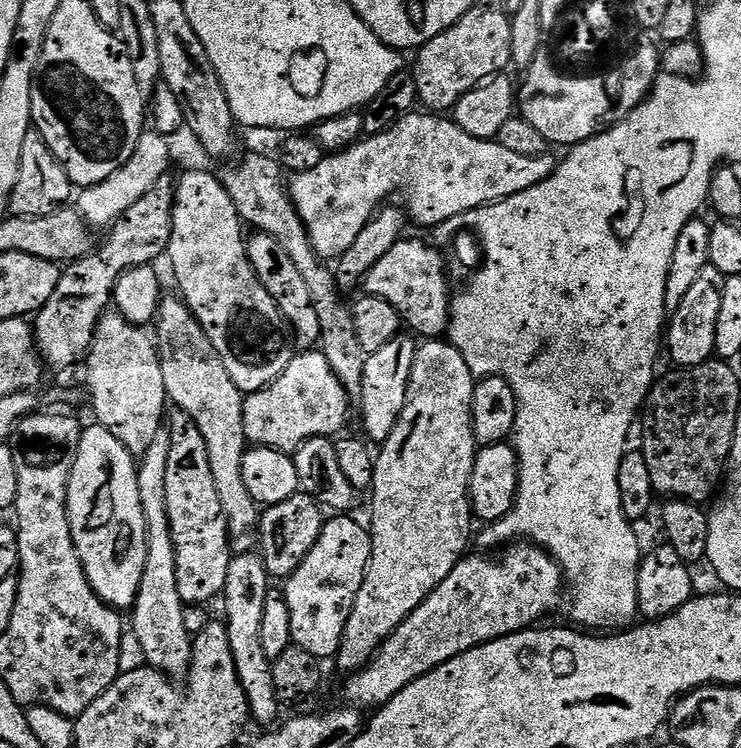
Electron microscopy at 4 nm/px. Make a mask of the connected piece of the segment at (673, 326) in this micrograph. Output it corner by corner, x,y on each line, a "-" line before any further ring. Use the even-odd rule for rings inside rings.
709,263
698,274
692,288
686,293
686,298
678,302
678,310
670,313
670,319
666,324
666,352
672,355
676,368
693,368
713,359
716,351
714,334
718,327
725,279
722,270

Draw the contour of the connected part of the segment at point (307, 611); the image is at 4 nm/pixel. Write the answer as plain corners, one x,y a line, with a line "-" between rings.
336,514
331,518
325,519
324,529
318,538
318,542
314,542
314,550
310,550
310,554
306,554
306,558
302,562
302,566
298,566
298,570
294,570
294,574
289,576
286,583
283,585
282,591
286,602
290,606
290,630
292,631
292,643
297,648
306,650
306,654
314,654
316,659
324,662
326,658
335,657
336,651
340,649
340,639
346,630
346,622
350,618
350,610
354,606
354,598
358,598
358,590
362,590
362,578
368,569
368,563
372,557
372,533
367,527
364,528
356,520
351,520
353,517
348,514

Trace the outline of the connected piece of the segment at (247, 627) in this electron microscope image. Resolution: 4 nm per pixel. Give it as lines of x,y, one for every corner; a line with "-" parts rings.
237,551
228,567
226,586
222,593
226,634
230,638
230,654
234,654
234,666
238,682
248,699
248,710
253,721
270,726
278,716
280,701
274,690
274,678
271,660
262,650
262,613
270,591
270,577
259,551

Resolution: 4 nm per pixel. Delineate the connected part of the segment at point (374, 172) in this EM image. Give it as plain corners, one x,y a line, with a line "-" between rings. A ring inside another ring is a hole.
413,110
408,115
403,116
397,124
387,128
382,134
374,134
373,136
365,135
363,138
357,140
356,143
350,145
350,147
342,149
341,152
333,152
325,155
324,160
318,162
318,166
314,166
314,170
295,173
290,180
290,191
294,206
306,226
314,250
318,253
321,260
335,262
339,260
342,254
346,254
346,250
350,250
354,238
358,238
358,234
362,234
362,226
366,226
366,222
370,222
370,218
376,215
381,205
387,201
384,199
387,196
394,195
395,192
400,192
401,198
404,199
402,204
406,209
407,219
411,223
413,220
414,223
421,224
424,228
432,228
435,224
436,227
444,225
447,220
459,221
467,212
472,212
475,208
483,208
486,204
497,204
499,200
505,200
514,194
522,194
522,190
530,190
530,186
538,186
538,182
550,178
550,174
556,168
557,163
557,157
552,157
552,154
526,158
523,154
514,154
510,150
505,150
495,140
483,140
482,138
474,138
474,134
466,134
466,130
459,128
455,120
451,118
445,118
440,114
429,114
424,110

